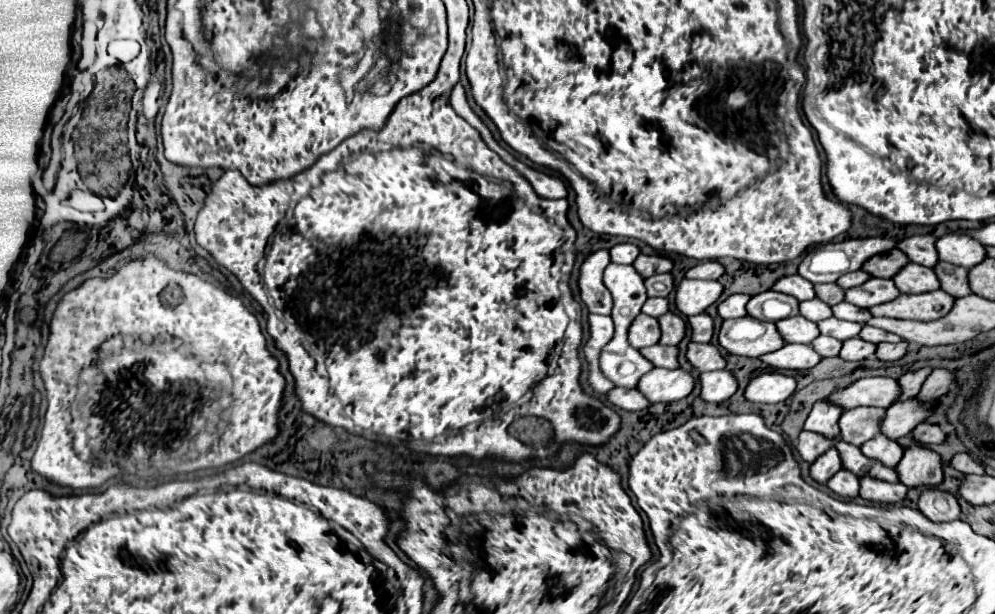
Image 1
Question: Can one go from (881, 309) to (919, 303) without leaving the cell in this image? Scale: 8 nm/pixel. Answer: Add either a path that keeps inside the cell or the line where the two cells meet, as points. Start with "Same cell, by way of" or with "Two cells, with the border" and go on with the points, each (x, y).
Same cell, by way of (900, 308)

